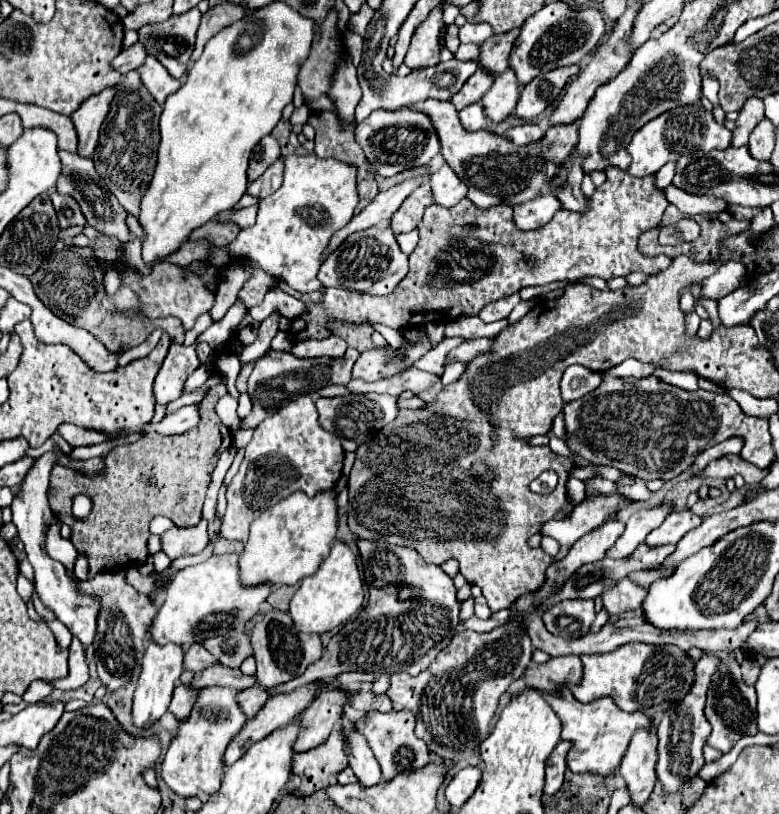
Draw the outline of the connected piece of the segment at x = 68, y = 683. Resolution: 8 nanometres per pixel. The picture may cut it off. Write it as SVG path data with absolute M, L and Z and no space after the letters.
M72 638L70 644L70 672L66 678L54 682L54 688L58 690L68 690L68 688L80 688L88 682L88 664L86 664L86 654L84 646L78 642L78 638Z

